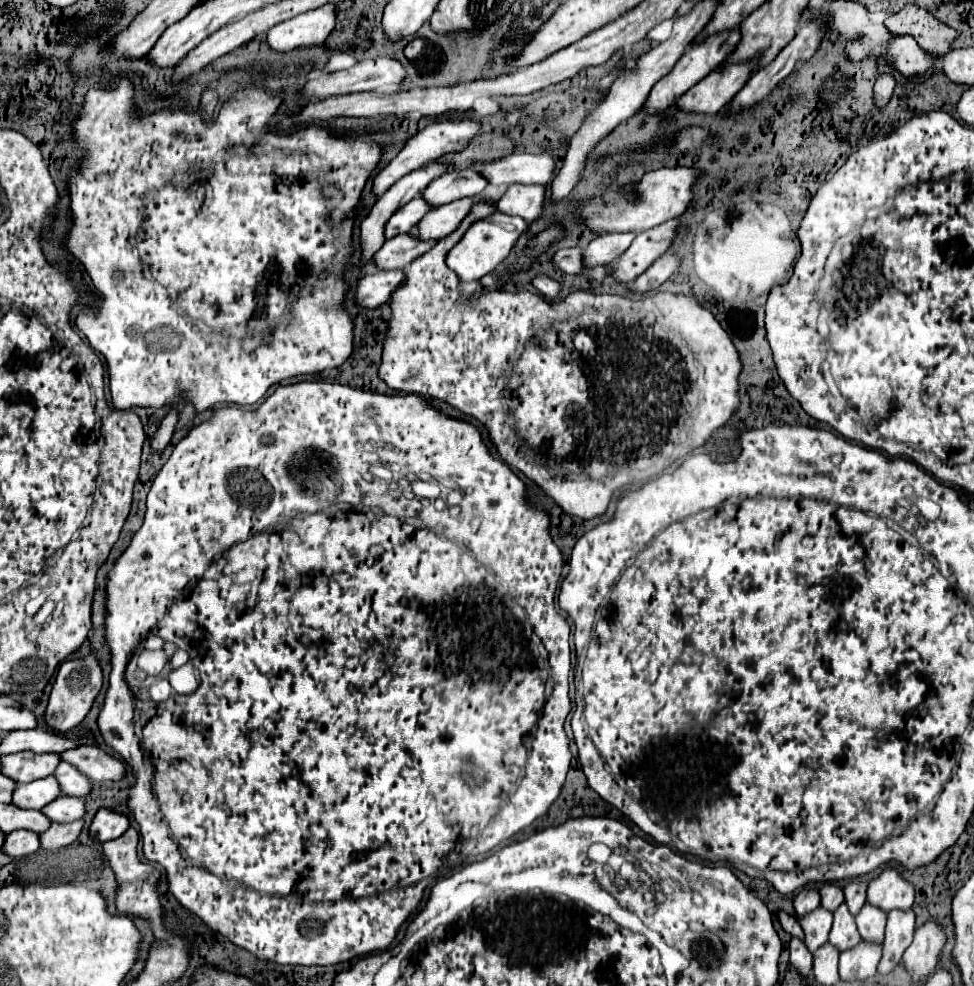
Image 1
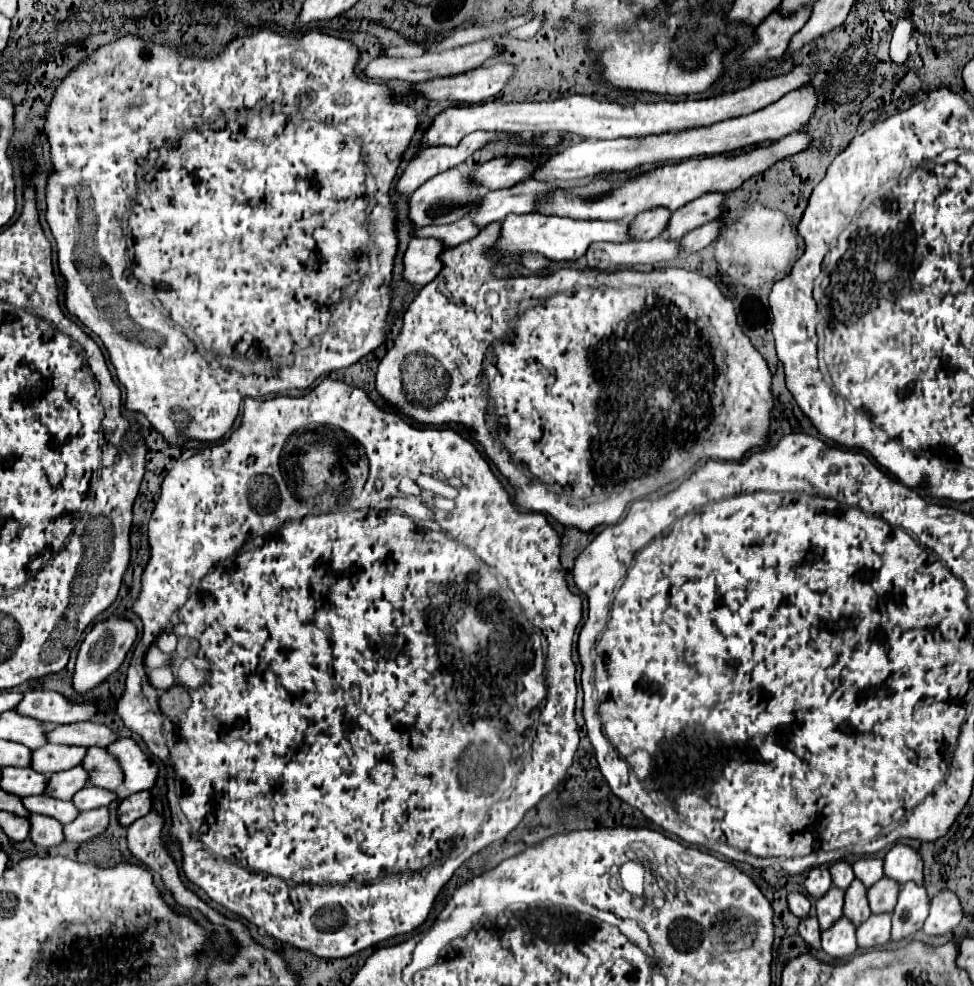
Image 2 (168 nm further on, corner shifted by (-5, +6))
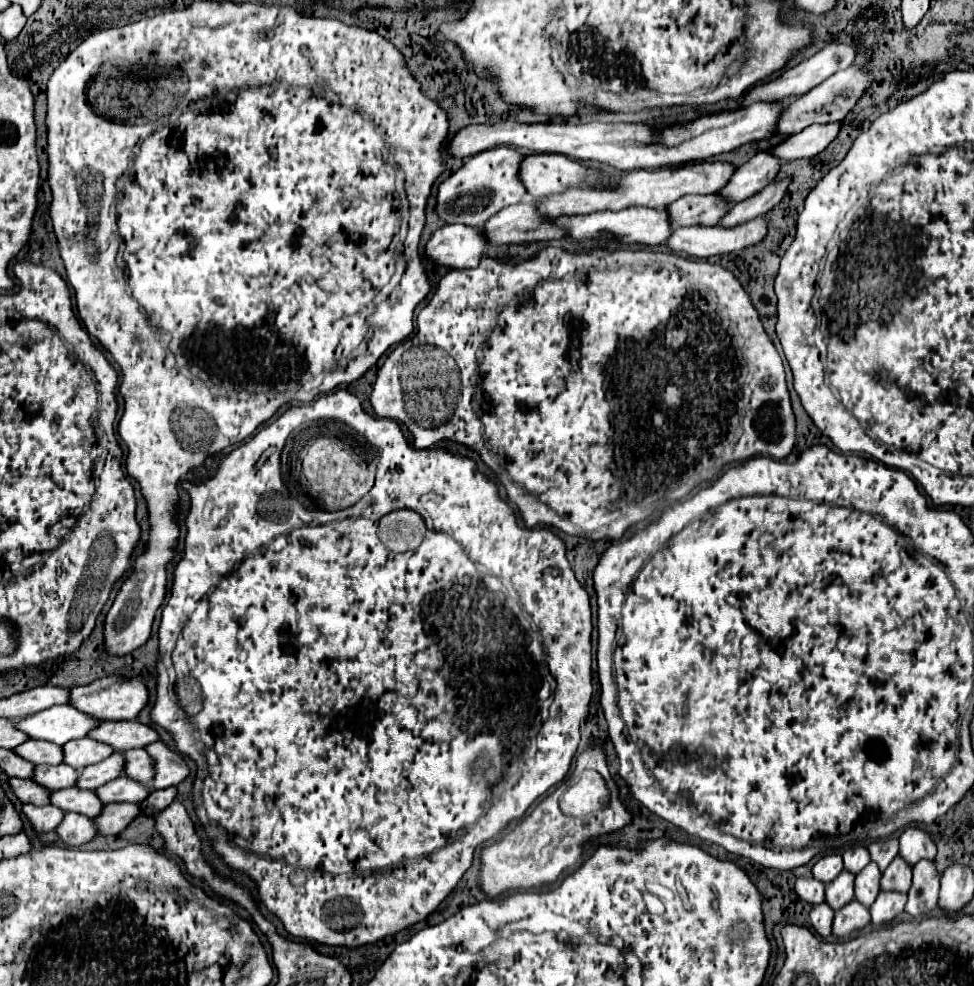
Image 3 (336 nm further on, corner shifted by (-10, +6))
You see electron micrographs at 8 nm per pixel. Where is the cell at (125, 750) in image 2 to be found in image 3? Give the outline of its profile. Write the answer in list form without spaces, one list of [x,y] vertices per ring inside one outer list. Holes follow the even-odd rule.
[[[155,742],[155,744],[149,744],[145,750],[155,758],[153,788],[159,790],[159,788],[177,786],[189,776],[189,766],[183,760],[183,756],[177,750],[169,748],[167,744]]]

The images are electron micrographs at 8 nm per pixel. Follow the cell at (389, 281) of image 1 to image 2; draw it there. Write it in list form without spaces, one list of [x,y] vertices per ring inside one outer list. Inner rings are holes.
[[[434,238],[410,240],[410,244],[404,252],[404,260],[402,260],[404,282],[412,284],[416,290],[426,286],[442,268],[442,264],[438,260],[438,254],[442,252],[442,248],[444,246]]]

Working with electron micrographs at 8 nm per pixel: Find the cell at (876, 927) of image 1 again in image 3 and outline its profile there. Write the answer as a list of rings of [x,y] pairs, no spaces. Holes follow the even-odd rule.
[[[895,856],[893,862],[883,870],[881,878],[881,890],[895,890],[895,892],[907,892],[911,888],[911,864],[905,864],[901,856]]]

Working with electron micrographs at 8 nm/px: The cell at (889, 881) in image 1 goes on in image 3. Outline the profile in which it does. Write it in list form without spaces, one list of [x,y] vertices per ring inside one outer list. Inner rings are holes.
[[[915,826],[905,828],[905,832],[899,836],[899,854],[909,862],[917,864],[923,858],[933,860],[937,854],[937,846],[931,840],[931,836]]]

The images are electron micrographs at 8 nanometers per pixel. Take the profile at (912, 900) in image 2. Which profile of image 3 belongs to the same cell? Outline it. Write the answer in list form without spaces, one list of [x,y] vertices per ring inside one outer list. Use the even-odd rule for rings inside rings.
[[[919,860],[913,866],[913,884],[905,912],[909,916],[925,916],[937,906],[939,898],[939,872],[935,860]]]

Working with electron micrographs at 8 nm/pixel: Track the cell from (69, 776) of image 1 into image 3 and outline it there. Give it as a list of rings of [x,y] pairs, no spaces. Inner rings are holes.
[[[135,748],[135,750],[127,750],[125,752],[125,776],[139,780],[143,784],[147,784],[149,780],[153,780],[153,758],[145,752],[145,748]]]

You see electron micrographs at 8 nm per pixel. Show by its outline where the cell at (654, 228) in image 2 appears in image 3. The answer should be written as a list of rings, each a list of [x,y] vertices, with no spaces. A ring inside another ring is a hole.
[[[707,194],[707,196],[683,196],[673,202],[669,208],[669,220],[677,226],[693,226],[693,224],[717,224],[721,216],[729,210],[729,204],[723,196]]]

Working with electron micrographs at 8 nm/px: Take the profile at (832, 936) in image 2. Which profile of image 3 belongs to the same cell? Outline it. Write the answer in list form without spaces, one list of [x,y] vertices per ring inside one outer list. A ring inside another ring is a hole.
[[[851,900],[845,908],[835,912],[835,920],[833,920],[833,934],[835,936],[849,936],[855,930],[861,930],[869,924],[871,916],[869,916],[869,908],[865,908],[861,902]]]

